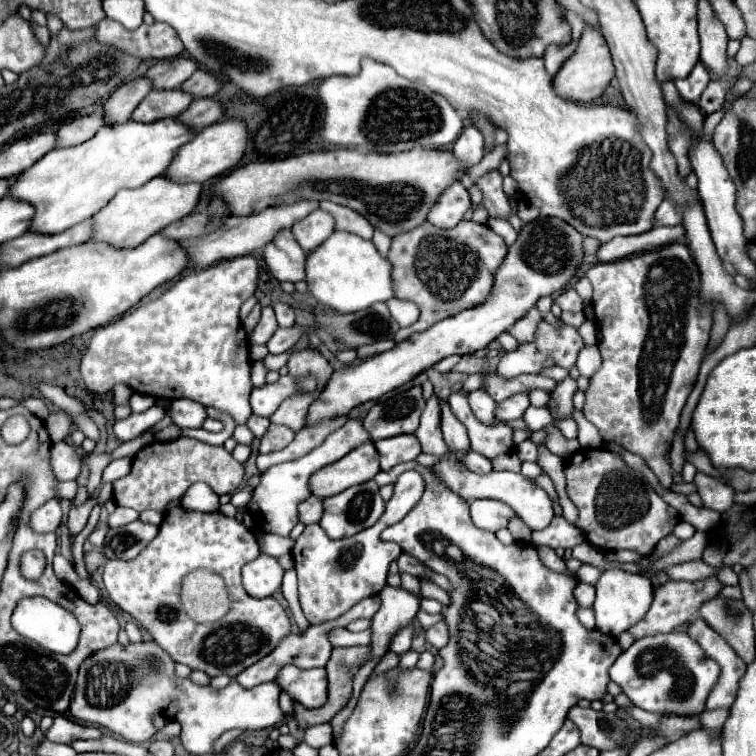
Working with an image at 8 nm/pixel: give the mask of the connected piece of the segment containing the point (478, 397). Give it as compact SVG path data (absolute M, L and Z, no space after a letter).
M482 389L470 391L468 393L468 403L472 407L472 413L476 415L476 419L484 425L490 425L494 421L494 409L496 409L496 401Z

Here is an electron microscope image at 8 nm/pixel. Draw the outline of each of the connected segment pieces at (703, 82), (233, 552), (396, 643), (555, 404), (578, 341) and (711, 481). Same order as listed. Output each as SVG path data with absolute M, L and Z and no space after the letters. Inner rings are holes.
M696 63L696 67L692 69L692 73L686 77L686 79L678 79L674 81L680 97L686 101L686 103L696 103L702 95L702 91L706 89L710 81L710 73L708 69L702 65L702 63Z
M170 509L160 525L160 533L154 537L150 545L144 547L144 551L132 559L132 561L118 561L108 559L104 563L104 585L110 595L110 599L126 613L130 613L144 629L150 631L152 639L168 651L176 663L184 663L192 669L200 669L208 673L210 677L228 675L236 677L246 667L254 665L258 659L266 657L288 633L290 633L290 619L284 611L284 607L273 597L250 597L240 581L240 569L248 561L254 561L258 557L258 543L250 529L246 529L240 521L234 517L226 517L222 513L196 513L196 511L184 511L184 509ZM194 569L210 569L226 581L226 587L230 589L232 609L226 617L222 617L218 623L192 623L186 615L184 603L182 603L182 581L186 579L186 573Z
M412 625L402 629L390 643L390 651L398 653L398 655L404 655L408 649L410 649L410 641L412 641Z
M566 377L564 381L560 381L554 391L552 391L552 417L560 419L560 417L570 417L572 415L572 395L576 391L576 381L572 377Z
M546 321L540 323L538 327L538 335L532 343L524 343L518 347L518 351L512 351L512 353L506 353L502 359L500 359L500 365L498 365L498 375L506 377L506 379L512 379L516 375L522 375L522 373L540 373L542 371L542 365L548 357L552 357L556 361L556 365L560 367L566 367L566 369L572 369L576 365L576 357L578 357L578 351L584 347L584 341L582 337L578 335L578 331L570 325L564 325L562 327L554 327Z
M696 473L694 485L696 485L696 491L702 497L702 505L706 509L724 513L734 505L734 489L728 487L726 483L718 481L714 477L708 477L704 473Z

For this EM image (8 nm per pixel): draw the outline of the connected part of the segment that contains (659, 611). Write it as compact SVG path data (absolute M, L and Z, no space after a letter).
M716 577L702 579L702 581L666 581L654 589L654 601L646 617L642 617L628 631L634 635L634 639L642 639L642 637L656 635L656 633L670 633L674 627L698 619L698 611L702 603L708 603L710 599L714 599L720 589L722 589L722 583Z

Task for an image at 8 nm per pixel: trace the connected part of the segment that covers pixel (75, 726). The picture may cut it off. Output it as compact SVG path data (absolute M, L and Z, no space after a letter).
M56 715L52 727L46 731L46 739L54 743L72 743L76 739L98 739L98 737L102 737L102 731L98 727L86 727L62 715Z

